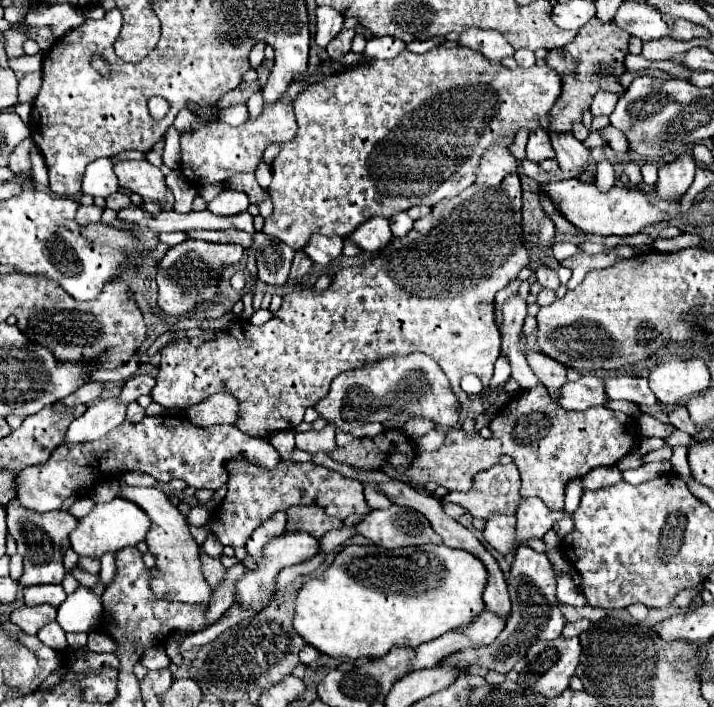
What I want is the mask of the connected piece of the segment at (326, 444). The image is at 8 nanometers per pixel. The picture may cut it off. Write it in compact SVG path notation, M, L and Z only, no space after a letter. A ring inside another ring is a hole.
M326 426L326 428L322 428L320 432L314 432L314 430L300 432L300 434L296 436L298 448L300 448L300 450L306 450L306 452L312 452L312 454L316 454L316 452L324 452L324 454L334 452L334 450L338 450L336 440L334 440L336 430L338 430L336 426L332 426L332 428Z

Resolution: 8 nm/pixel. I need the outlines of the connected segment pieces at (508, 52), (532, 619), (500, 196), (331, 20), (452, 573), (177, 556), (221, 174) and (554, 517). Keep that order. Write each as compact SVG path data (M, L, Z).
M466 30L460 34L460 44L484 54L492 62L500 62L506 56L514 56L514 48L504 40L500 32L494 30Z
M524 544L518 546L508 578L508 592L512 600L512 614L506 620L506 628L500 632L500 636L488 646L466 648L464 652L456 652L456 656L442 660L438 666L454 666L462 672L476 674L476 676L486 676L488 672L508 674L514 668L514 664L522 656L526 656L528 648L536 640L554 640L560 636L566 622L558 608L560 602L556 598L556 580L546 554L540 554Z
M496 144L496 146L488 148L488 152L484 154L484 158L480 162L480 172L478 172L476 182L472 186L468 186L464 192L460 192L458 196L442 200L436 206L432 206L432 212L428 216L422 216L422 218L418 218L414 222L412 232L408 232L402 238L394 238L384 248L386 258L384 258L384 252L380 252L372 260L372 266L352 266L352 268L342 270L340 274L334 276L330 288L324 290L324 292L314 292L312 288L302 288L302 290L296 290L292 294L286 294L282 298L280 310L262 326L254 326L250 322L232 322L226 330L220 332L218 340L204 342L198 348L194 348L190 342L170 342L162 350L162 362L160 362L160 372L156 376L156 386L152 390L152 400L162 404L162 406L166 406L166 408L182 408L184 410L184 408L190 408L194 404L200 404L202 400L206 400L206 396L212 396L216 392L230 392L240 402L240 410L242 410L240 412L240 420L238 420L236 426L242 432L250 434L250 436L268 438L272 432L296 428L302 422L302 418L304 418L304 410L308 406L316 406L318 400L322 400L328 394L330 384L332 384L332 380L338 374L348 372L348 370L356 370L356 368L364 368L364 364L372 366L372 362L378 362L378 360L388 358L388 356L406 356L406 354L412 354L412 352L424 352L424 354L432 356L440 364L440 368L444 370L444 374L448 376L448 380L450 380L450 384L454 388L454 394L458 396L460 404L464 404L468 400L468 394L460 388L462 376L464 374L478 374L482 384L488 386L490 380L492 380L494 362L500 356L502 340L500 340L500 330L498 330L498 326L494 322L494 296L510 280L518 278L520 270L530 264L530 252L526 250L524 236L522 236L520 208L522 208L522 190L520 190L520 178L518 178L518 172L516 172L516 160L514 160L514 156L510 154L508 148L502 148L500 144Z
M320 6L316 10L316 44L326 48L328 42L342 30L342 24L344 24L344 18L340 16L340 12L336 12L334 8L330 6Z
M444 544L396 550L384 550L380 546L346 546L336 554L332 566L300 588L296 598L294 630L310 646L332 658L378 658L386 656L396 646L418 648L448 630L472 622L486 608L482 600L486 582L488 572L476 556L464 550L452 550Z
M122 486L120 496L138 504L152 520L152 528L146 536L148 552L154 554L156 566L150 568L150 588L160 600L170 602L186 602L186 604L200 604L208 606L212 588L208 586L202 564L200 564L200 546L196 540L192 540L192 534L188 530L186 518L180 514L180 510L168 500L168 496L156 488L130 488Z
M274 102L264 106L262 114L256 120L246 120L242 126L234 128L220 120L212 120L200 130L186 132L180 136L182 144L182 162L180 172L188 178L194 188L202 188L206 184L218 184L230 180L236 172L254 172L262 160L262 154L272 142L288 142L296 136L296 118L292 102Z
M522 498L516 514L518 544L522 544L524 538L542 538L554 526L554 522L562 520L564 516L564 510L550 510L540 498Z

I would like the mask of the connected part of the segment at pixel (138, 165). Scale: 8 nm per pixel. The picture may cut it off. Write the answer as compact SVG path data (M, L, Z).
M124 160L124 162L114 164L114 172L116 172L122 188L126 188L134 194L140 194L142 198L160 202L168 196L164 174L160 172L160 168L156 168L148 162Z

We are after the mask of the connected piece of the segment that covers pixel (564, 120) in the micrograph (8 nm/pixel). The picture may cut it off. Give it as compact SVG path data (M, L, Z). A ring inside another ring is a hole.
M592 18L572 44L566 44L566 48L556 48L546 54L546 64L560 72L562 78L562 94L558 96L556 104L550 110L550 126L548 134L566 134L572 132L574 122L582 122L582 114L590 108L592 98L596 92L606 90L614 94L622 94L624 88L620 84L620 76L626 72L624 56L628 54L628 32L620 30L614 22L600 22Z

